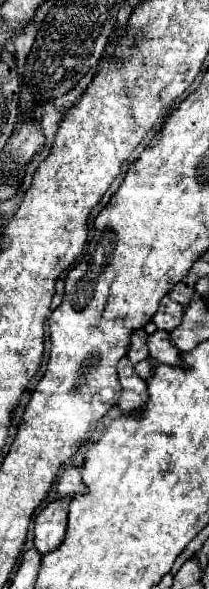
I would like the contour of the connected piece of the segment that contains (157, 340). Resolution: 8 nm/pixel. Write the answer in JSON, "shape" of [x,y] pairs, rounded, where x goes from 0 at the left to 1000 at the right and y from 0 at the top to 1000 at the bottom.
{"shape":[[[746,560],[718,574],[708,574],[708,591],[718,591],[718,604],[775,618],[804,621],[880,621],[871,615],[871,601],[852,591],[833,591],[833,584],[813,584],[813,567],[785,560]]]}

